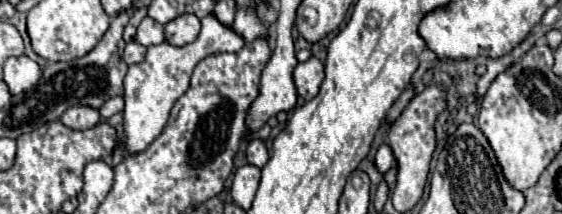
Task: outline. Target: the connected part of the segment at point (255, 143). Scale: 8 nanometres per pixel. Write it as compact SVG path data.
M253 139L247 147L247 163L261 169L267 163L267 159L269 159L269 153L265 149L265 143L259 139Z

